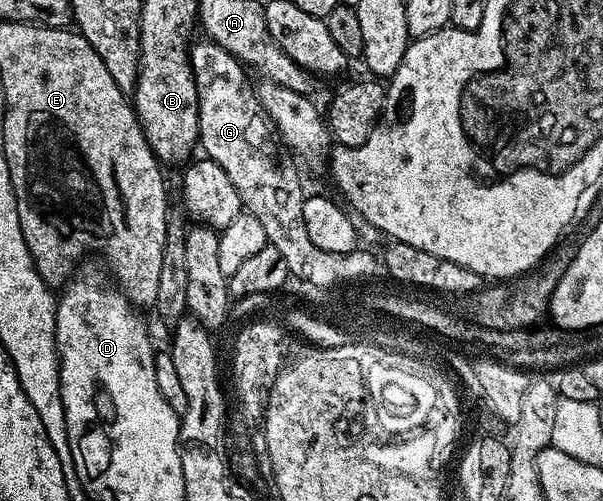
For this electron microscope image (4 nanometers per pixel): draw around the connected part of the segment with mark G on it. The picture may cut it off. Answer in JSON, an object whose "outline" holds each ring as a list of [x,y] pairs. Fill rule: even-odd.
{"outline":[[[201,38],[201,41],[194,43],[189,49],[189,61],[193,63],[193,77],[195,78],[195,86],[197,87],[197,105],[199,106],[199,134],[201,139],[199,141],[199,148],[208,159],[214,160],[219,166],[223,166],[223,170],[227,170],[227,178],[231,178],[231,182],[235,182],[235,190],[239,190],[239,198],[241,199],[241,206],[244,211],[255,214],[255,218],[259,218],[259,223],[263,225],[263,230],[267,234],[269,239],[268,244],[275,246],[275,250],[279,250],[279,254],[283,254],[283,262],[287,262],[287,270],[290,277],[296,278],[303,283],[311,283],[312,286],[321,287],[324,289],[336,289],[338,286],[349,286],[354,282],[365,282],[368,276],[373,276],[379,272],[379,260],[372,256],[369,252],[361,252],[362,250],[354,250],[348,252],[346,256],[343,254],[327,254],[327,250],[319,250],[319,246],[315,246],[315,242],[311,242],[311,237],[307,235],[307,226],[303,226],[303,202],[307,195],[306,189],[301,189],[301,176],[297,173],[297,168],[292,164],[294,161],[290,159],[284,151],[277,152],[279,149],[278,141],[275,139],[274,133],[271,131],[271,121],[268,116],[265,115],[264,108],[261,107],[261,103],[257,101],[255,95],[254,85],[249,85],[249,80],[246,69],[243,67],[240,60],[237,60],[227,50],[223,50],[223,46],[216,44],[214,40],[208,38]]]}

